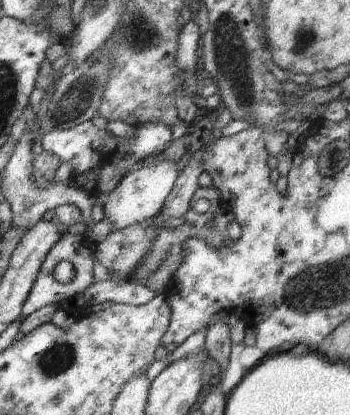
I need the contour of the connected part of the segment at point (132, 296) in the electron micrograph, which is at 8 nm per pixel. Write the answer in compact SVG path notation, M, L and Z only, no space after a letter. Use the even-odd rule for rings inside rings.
M111 278L95 283L84 292L85 302L92 305L103 304L109 300L115 304L143 306L148 304L155 296L154 290L138 284L134 280L116 282Z

